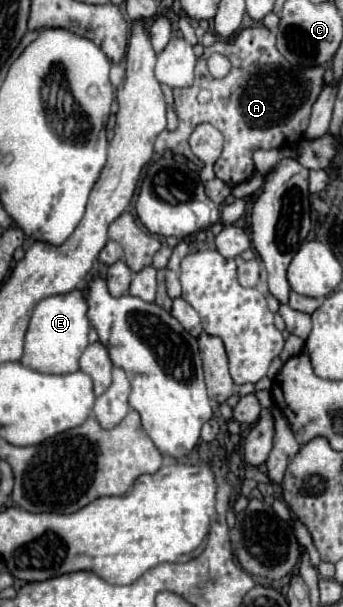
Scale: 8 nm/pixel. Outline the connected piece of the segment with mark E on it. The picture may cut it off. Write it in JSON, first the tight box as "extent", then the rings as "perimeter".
{"extent":[21,289,89,373],"perimeter":[[[75,289],[65,295],[53,295],[41,299],[33,309],[29,329],[25,335],[25,353],[21,363],[39,373],[75,373],[79,369],[79,357],[85,351],[89,335],[87,301],[85,291]]]}

